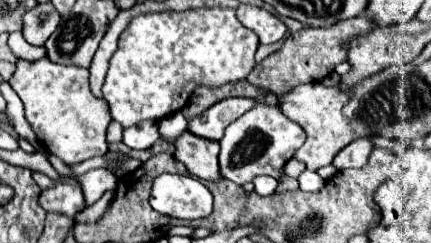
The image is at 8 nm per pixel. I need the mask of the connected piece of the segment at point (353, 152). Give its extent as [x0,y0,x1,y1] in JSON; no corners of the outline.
[334,139,372,171]

